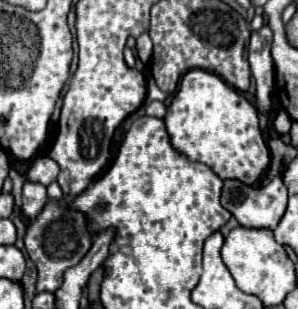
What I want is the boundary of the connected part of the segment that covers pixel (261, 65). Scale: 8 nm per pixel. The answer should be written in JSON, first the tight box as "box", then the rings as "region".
{"box":[248,23,274,111],"region":[[[264,23],[262,29],[252,31],[248,47],[248,61],[256,79],[256,109],[260,111],[270,111],[270,91],[274,85],[274,63],[270,55],[270,45],[272,29]]]}

